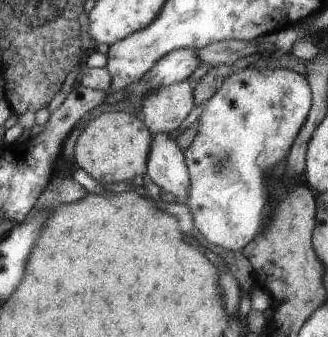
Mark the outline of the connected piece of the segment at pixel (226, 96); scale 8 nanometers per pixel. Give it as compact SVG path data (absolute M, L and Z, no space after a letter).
M247 66L222 78L219 88L201 104L206 107L198 116L196 136L183 150L189 176L187 206L193 228L206 238L208 244L240 251L261 230L264 209L269 198L264 178L286 156L296 133L305 121L311 105L311 90L306 77L294 71L280 67L273 70L252 70Z

